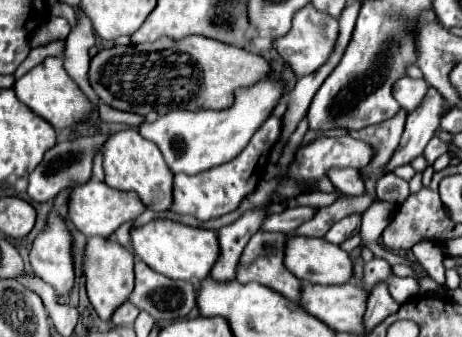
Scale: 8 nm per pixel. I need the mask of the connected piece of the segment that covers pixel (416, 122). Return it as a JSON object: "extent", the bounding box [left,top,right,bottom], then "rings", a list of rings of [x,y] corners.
{"extent":[387,88,443,172],"rings":[[[429,88],[427,98],[423,98],[423,106],[419,106],[419,110],[413,110],[407,116],[407,124],[405,124],[401,144],[395,150],[395,154],[393,154],[391,162],[389,162],[389,168],[387,168],[389,172],[395,166],[407,164],[415,156],[423,154],[427,142],[439,130],[441,116],[443,116],[443,98],[439,98],[439,94],[435,94],[435,90]]]}

